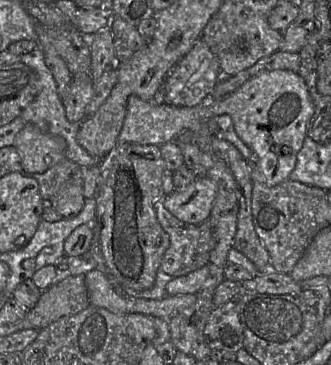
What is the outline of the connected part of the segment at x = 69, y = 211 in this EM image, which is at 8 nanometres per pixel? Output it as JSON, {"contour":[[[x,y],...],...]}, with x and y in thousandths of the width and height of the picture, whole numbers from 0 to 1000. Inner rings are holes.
{"contour":[[[236,455],[148,553],[187,589],[190,600],[215,600],[251,573],[257,548],[251,532],[251,460]]]}

